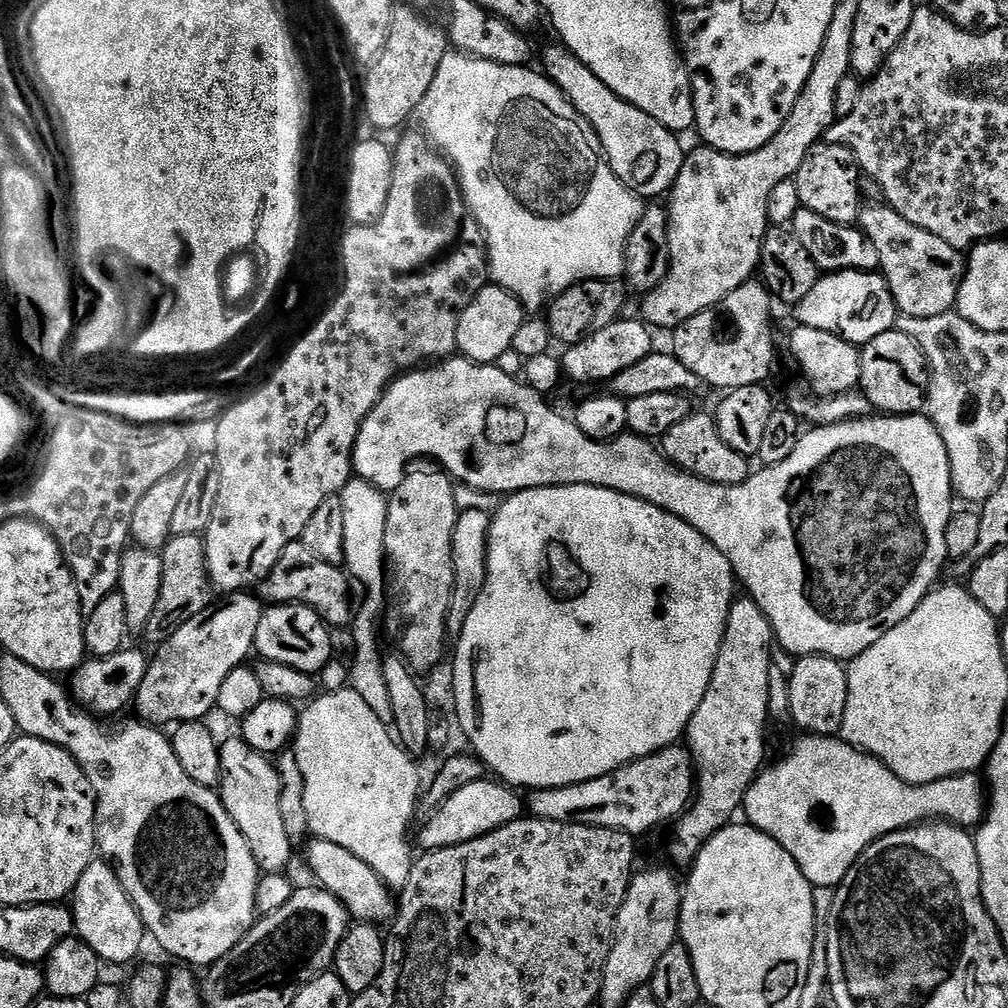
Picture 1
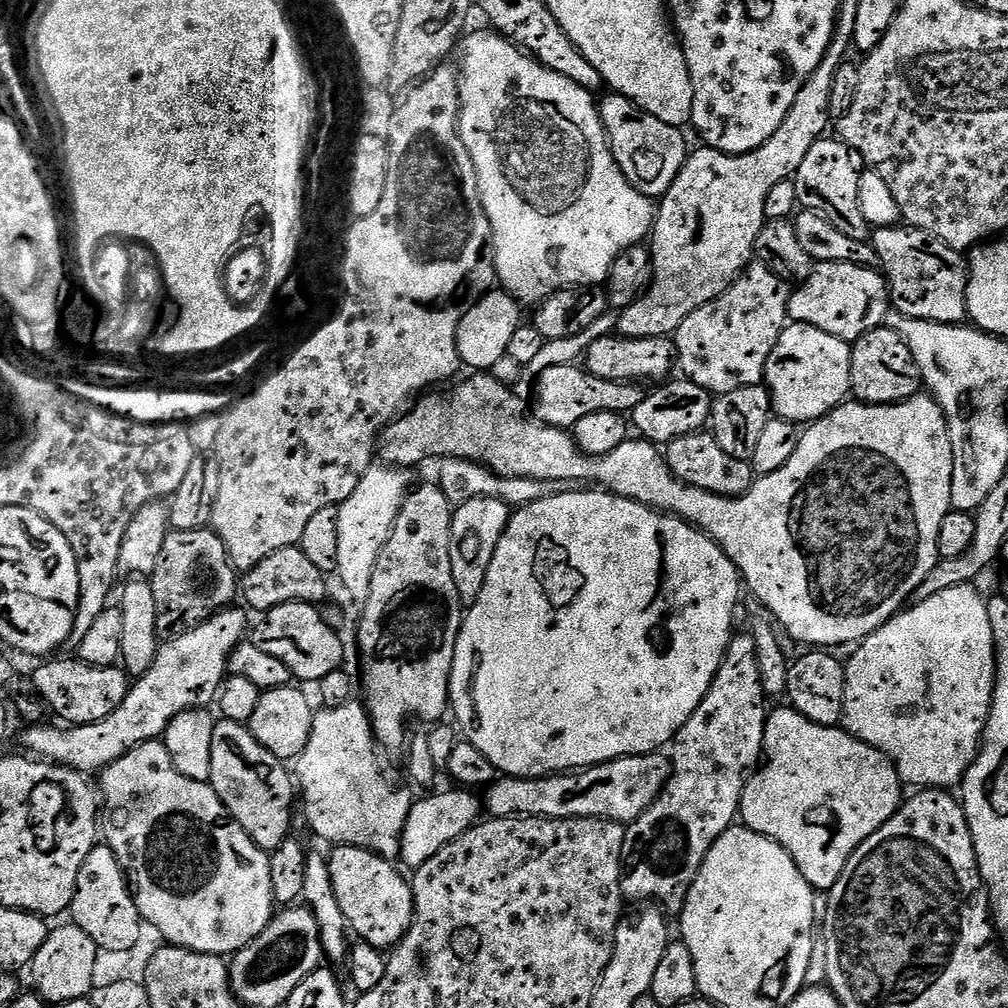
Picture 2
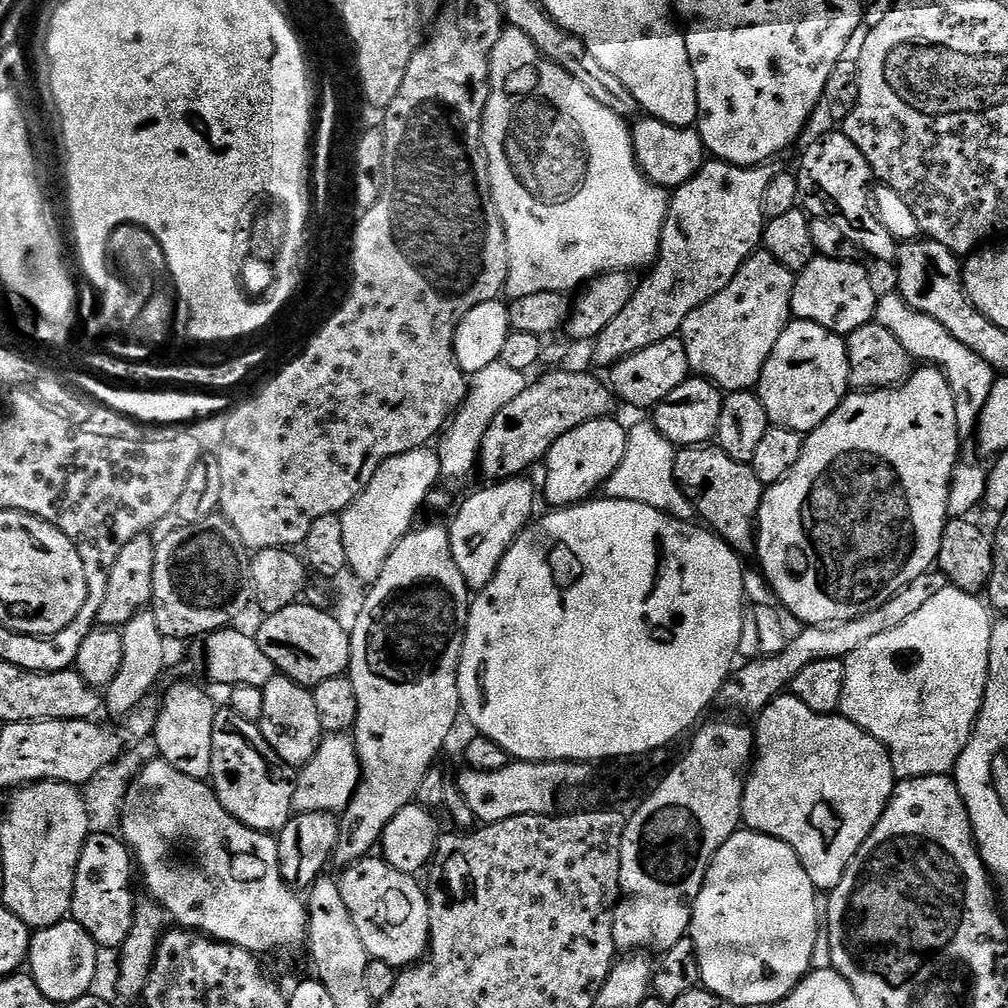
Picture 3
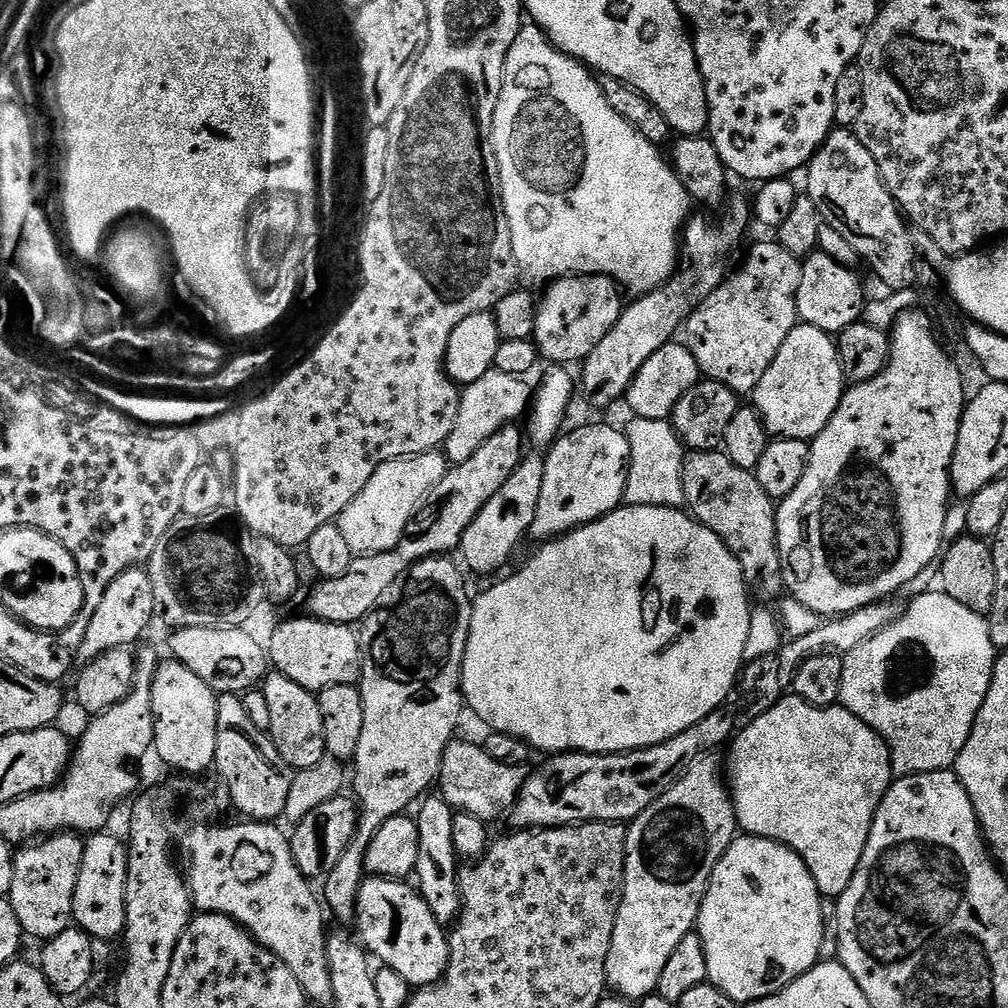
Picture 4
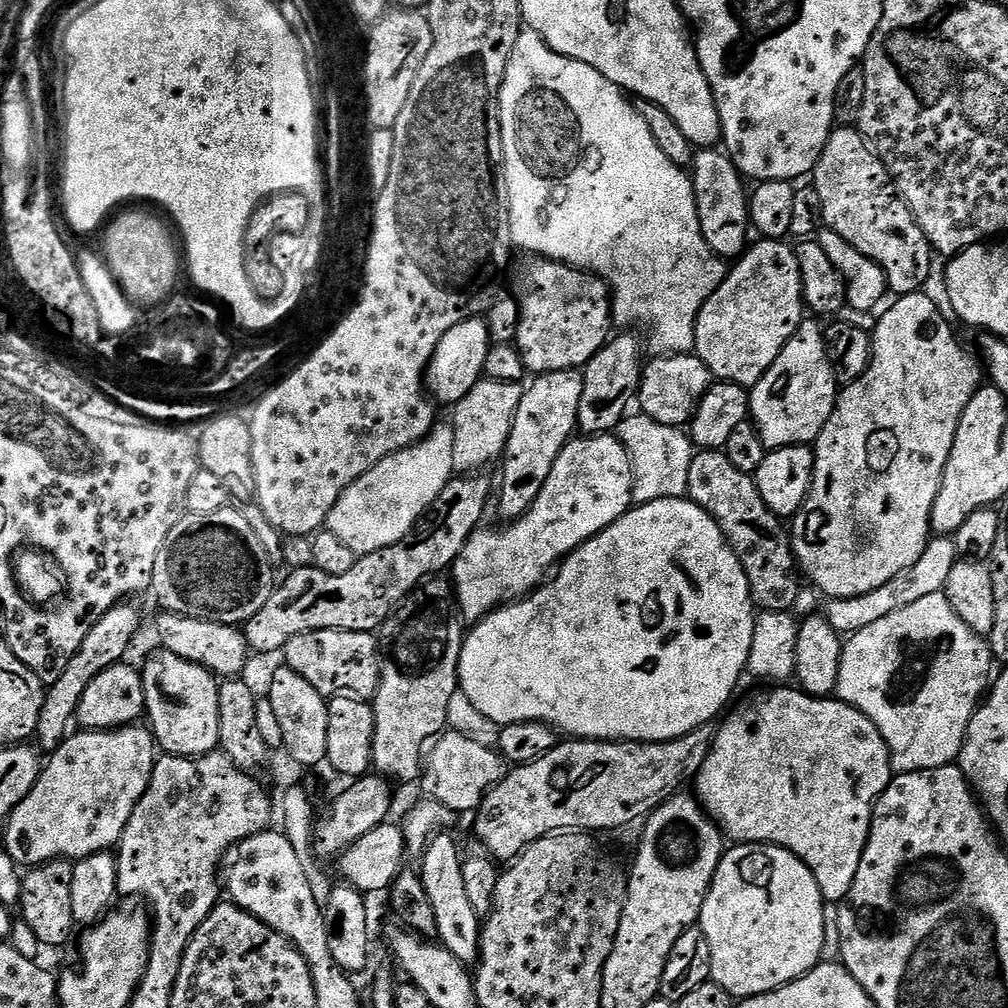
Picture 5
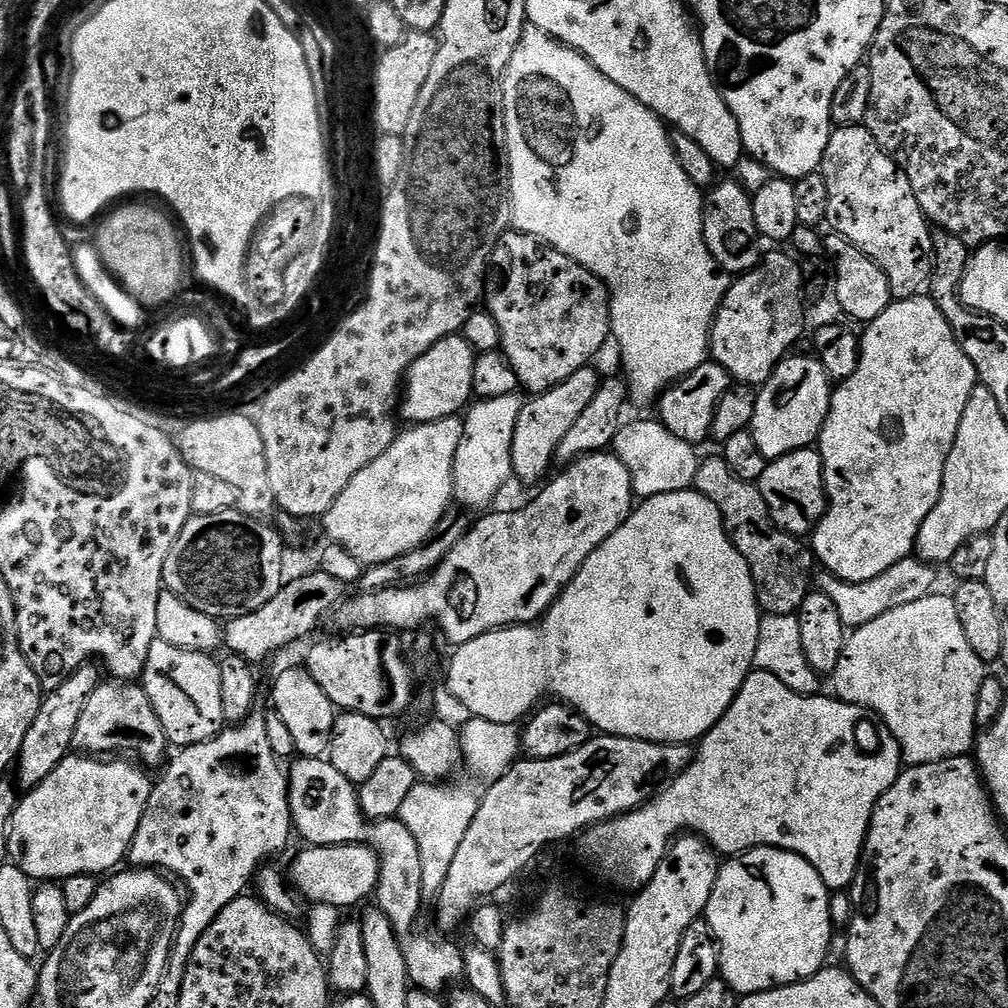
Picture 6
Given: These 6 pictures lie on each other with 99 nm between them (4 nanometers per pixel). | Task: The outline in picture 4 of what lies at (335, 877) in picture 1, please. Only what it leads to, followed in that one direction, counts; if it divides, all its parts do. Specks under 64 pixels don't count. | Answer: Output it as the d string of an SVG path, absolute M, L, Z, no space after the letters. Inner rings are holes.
M369 875L360 885L354 924L355 927L360 927L358 936L365 949L375 959L377 956L383 967L393 968L398 974L402 974L402 978L406 978L406 982L411 984L413 989L419 990L429 988L431 984L438 984L444 979L444 971L448 969L448 959L451 958L452 951L448 945L450 936L445 925L440 924L438 918L434 918L430 906L426 906L419 891L409 884L403 879L388 880L384 876Z

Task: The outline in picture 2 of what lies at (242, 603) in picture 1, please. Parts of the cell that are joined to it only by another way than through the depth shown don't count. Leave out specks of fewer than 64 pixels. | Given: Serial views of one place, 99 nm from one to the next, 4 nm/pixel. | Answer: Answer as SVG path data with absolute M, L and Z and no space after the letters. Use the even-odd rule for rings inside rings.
M243 607L226 608L186 634L163 641L150 670L146 670L146 674L129 687L122 706L114 710L110 718L97 724L59 726L60 728L51 728L45 722L28 726L24 732L24 744L29 749L25 749L39 759L61 764L64 768L85 774L99 774L138 745L160 740L170 722L178 718L178 714L185 710L208 708L211 700L213 703L219 697L229 671L228 659L245 639L247 615L249 613Z

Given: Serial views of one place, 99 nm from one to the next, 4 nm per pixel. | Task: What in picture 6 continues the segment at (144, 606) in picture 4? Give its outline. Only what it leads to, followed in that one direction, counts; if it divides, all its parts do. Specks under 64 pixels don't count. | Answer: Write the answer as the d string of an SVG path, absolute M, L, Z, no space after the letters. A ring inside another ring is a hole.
M89 662L74 674L70 674L70 678L62 682L62 686L58 686L41 699L38 714L34 722L30 722L30 730L26 730L26 738L22 738L22 750L18 761L18 769L20 768L18 784L21 789L37 788L46 778L50 778L50 774L54 774L54 770L58 770L58 766L73 751L72 743L74 730L78 726L78 717L86 707L86 698L90 698L90 694L94 694L94 690L101 683L101 665Z

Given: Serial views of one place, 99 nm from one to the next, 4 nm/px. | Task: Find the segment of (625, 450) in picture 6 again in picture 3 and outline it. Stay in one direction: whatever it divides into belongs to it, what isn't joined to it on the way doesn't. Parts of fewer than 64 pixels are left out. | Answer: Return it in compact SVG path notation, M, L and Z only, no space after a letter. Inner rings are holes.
M645 420L629 429L627 450L618 470L607 480L603 493L607 499L634 501L650 505L652 509L665 512L680 521L691 523L697 519L696 508L681 493L673 472L676 457L675 445L662 434L651 421Z

